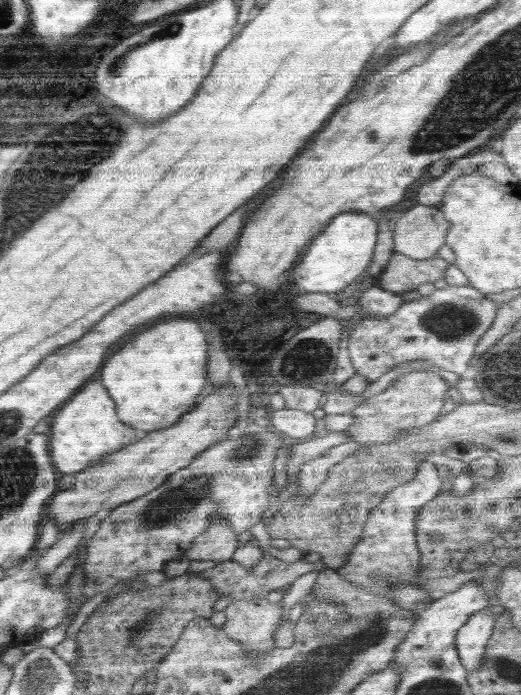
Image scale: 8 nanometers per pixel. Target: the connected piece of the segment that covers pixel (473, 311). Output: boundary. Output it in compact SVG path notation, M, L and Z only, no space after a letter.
M470 284L466 286L450 286L437 289L428 297L414 301L403 301L398 310L387 317L360 317L360 322L350 331L348 338L348 354L356 373L365 376L372 384L385 372L397 372L410 367L410 362L426 359L429 363L449 370L460 376L469 375L469 362L474 357L475 348L480 337L490 328L501 300L492 300L491 296L482 294Z

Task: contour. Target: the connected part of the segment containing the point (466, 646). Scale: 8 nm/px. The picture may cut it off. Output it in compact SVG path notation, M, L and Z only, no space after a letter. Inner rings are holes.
M483 609L474 612L468 622L458 630L455 637L455 647L462 668L467 674L482 668L482 656L496 624L494 611Z

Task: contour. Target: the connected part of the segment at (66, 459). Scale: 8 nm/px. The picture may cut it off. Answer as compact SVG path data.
M98 380L82 385L62 408L57 408L52 420L52 434L49 436L49 451L58 474L76 476L84 469L97 465L104 457L143 437L144 432L122 424L116 414L116 406L109 392Z

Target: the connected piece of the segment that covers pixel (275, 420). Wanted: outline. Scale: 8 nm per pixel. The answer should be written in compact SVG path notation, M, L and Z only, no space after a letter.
M300 409L270 411L271 428L293 442L310 438L314 433L316 420L312 413Z

